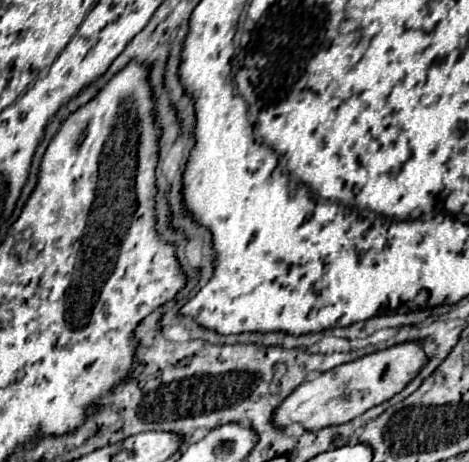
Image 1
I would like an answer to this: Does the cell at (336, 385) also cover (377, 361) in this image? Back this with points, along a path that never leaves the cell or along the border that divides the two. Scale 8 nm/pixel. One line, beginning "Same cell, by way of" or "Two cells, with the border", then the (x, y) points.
Same cell, by way of (339, 381)

